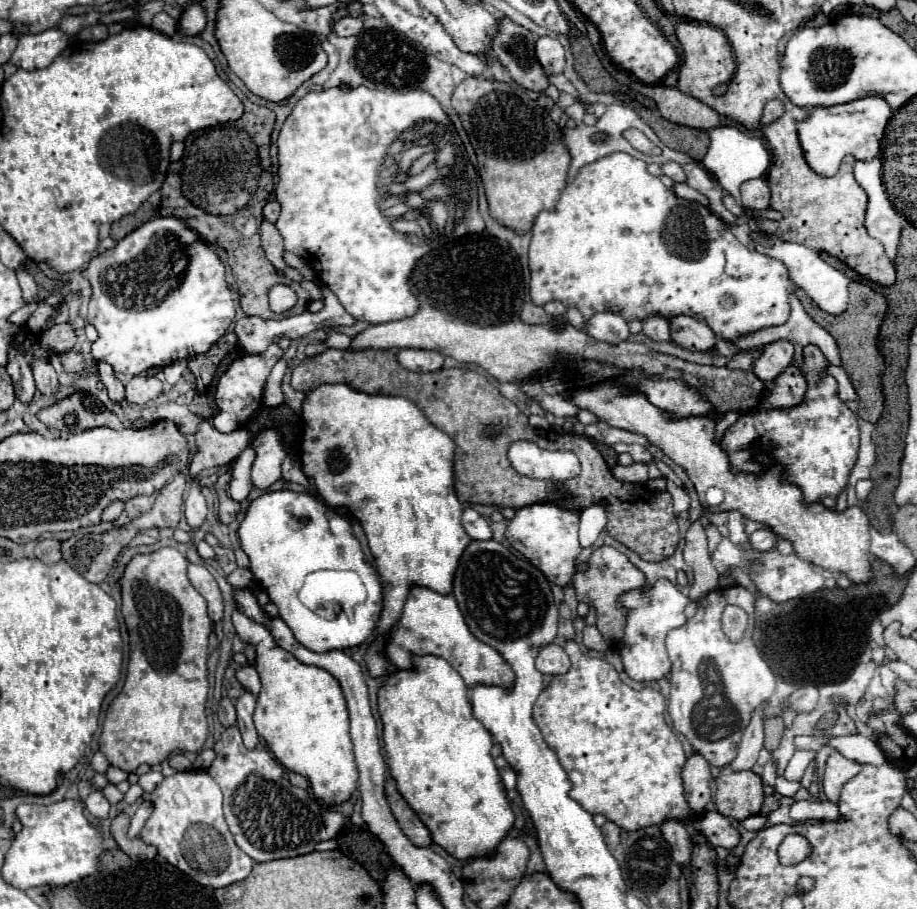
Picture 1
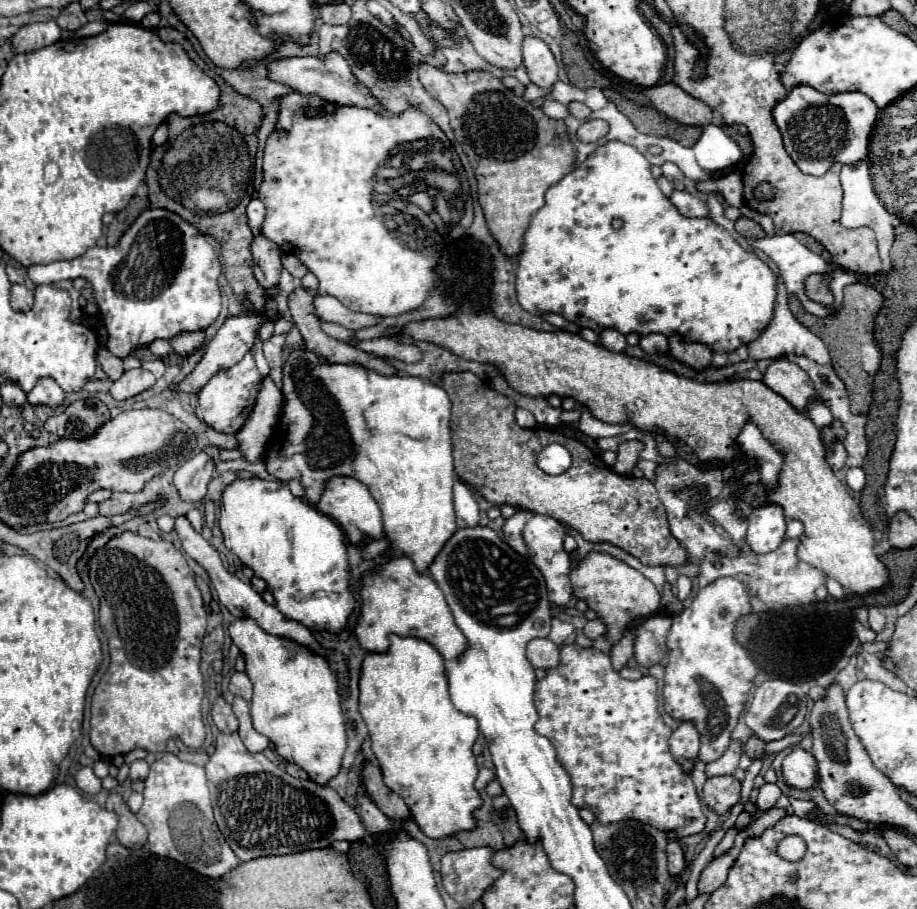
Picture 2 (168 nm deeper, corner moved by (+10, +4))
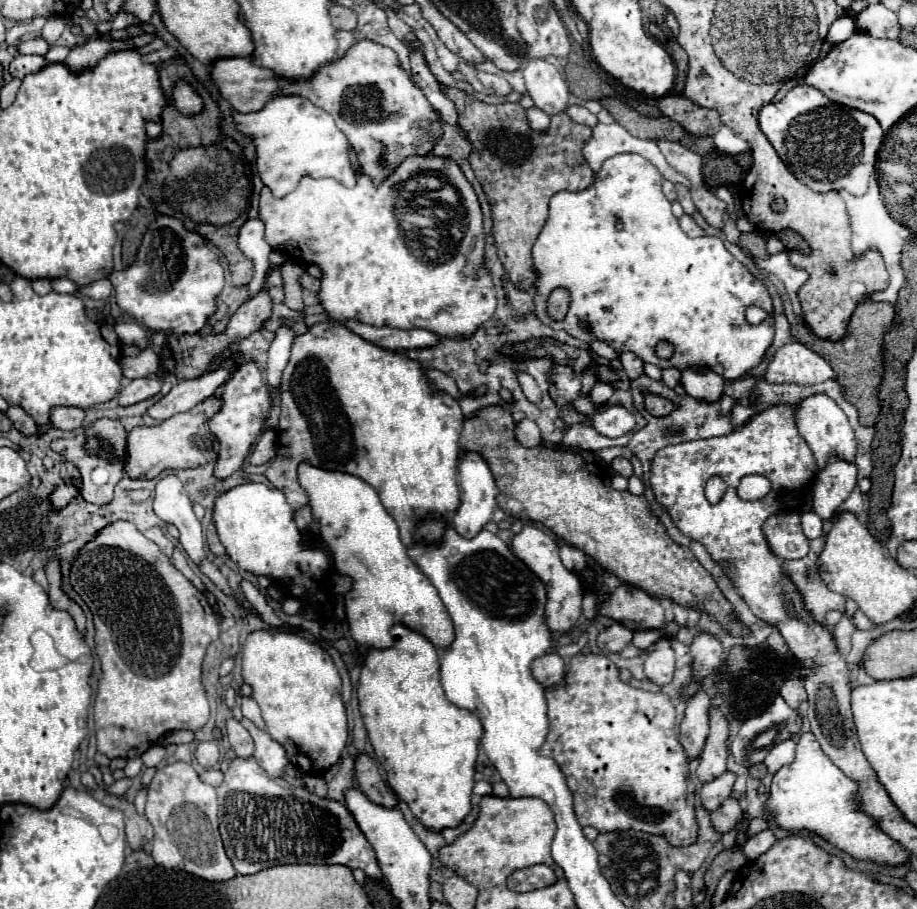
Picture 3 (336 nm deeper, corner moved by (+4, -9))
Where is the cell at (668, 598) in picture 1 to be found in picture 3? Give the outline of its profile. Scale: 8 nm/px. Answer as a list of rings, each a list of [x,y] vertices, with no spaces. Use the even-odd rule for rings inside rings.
[[[659,638],[645,656],[645,674],[651,682],[669,684],[675,672],[675,652],[669,638]]]

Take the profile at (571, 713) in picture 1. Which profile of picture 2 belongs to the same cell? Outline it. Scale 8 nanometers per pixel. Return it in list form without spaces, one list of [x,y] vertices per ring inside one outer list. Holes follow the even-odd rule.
[[[563,645],[559,665],[549,669],[547,675],[535,685],[535,707],[539,711],[535,731],[553,743],[557,759],[571,775],[571,803],[577,809],[589,809],[603,825],[635,819],[655,825],[665,833],[675,831],[679,837],[701,833],[705,827],[705,815],[701,811],[695,785],[669,751],[669,737],[679,722],[674,728],[675,719],[667,718],[670,716],[662,714],[659,708],[664,678],[661,683],[651,675],[644,675],[637,681],[621,679],[611,665],[609,653],[591,649],[593,647],[583,649],[579,645]]]

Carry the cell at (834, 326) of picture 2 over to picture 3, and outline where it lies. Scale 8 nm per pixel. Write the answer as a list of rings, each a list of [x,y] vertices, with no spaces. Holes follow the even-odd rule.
[[[865,300],[861,302],[859,308],[855,308],[853,316],[851,316],[851,328],[849,334],[837,342],[831,340],[823,340],[819,336],[815,336],[803,322],[793,324],[791,332],[795,336],[795,340],[803,342],[805,346],[809,346],[813,352],[821,354],[835,370],[837,374],[837,382],[843,386],[843,394],[845,398],[859,410],[859,422],[863,426],[875,426],[875,420],[879,416],[879,384],[881,384],[881,364],[883,364],[883,334],[891,328],[895,316],[895,308],[889,302],[871,302]]]

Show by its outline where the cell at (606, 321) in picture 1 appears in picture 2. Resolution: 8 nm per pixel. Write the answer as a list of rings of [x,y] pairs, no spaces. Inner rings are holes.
[[[605,329],[601,333],[601,345],[613,353],[623,353],[627,347],[625,335],[621,335],[617,329]]]

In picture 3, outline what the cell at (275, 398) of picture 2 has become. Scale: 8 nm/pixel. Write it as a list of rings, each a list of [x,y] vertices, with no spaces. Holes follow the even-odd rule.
[[[283,326],[275,334],[275,340],[271,342],[269,360],[267,360],[267,366],[265,366],[265,376],[267,376],[267,382],[269,382],[269,386],[273,390],[279,390],[281,388],[281,376],[283,376],[283,370],[285,370],[285,366],[289,362],[293,338],[295,338],[293,328]]]

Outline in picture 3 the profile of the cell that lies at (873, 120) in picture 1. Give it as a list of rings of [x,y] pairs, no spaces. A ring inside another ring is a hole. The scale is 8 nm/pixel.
[[[795,86],[793,90],[787,92],[787,96],[781,102],[761,108],[759,126],[761,126],[763,134],[769,138],[769,142],[773,144],[773,148],[777,150],[779,158],[795,174],[795,178],[801,180],[811,190],[815,190],[815,192],[847,190],[855,196],[865,194],[869,178],[875,172],[875,160],[877,160],[879,146],[883,142],[883,130],[875,116],[835,104],[835,102],[827,100],[817,88]]]

